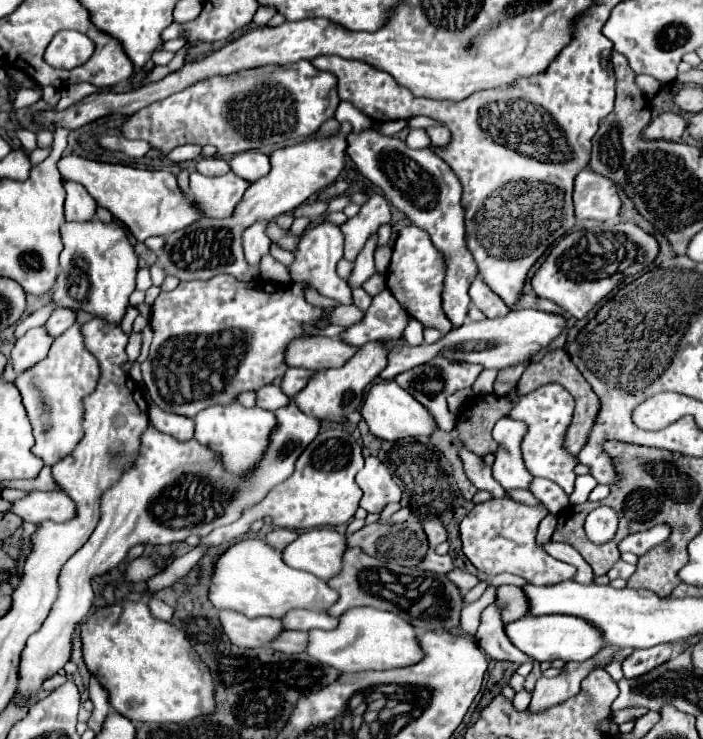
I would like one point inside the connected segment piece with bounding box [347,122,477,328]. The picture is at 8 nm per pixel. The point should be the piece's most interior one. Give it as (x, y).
(417, 182)

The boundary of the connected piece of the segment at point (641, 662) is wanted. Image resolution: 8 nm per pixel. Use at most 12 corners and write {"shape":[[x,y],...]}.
{"shape":[[673,644],[635,650],[623,660],[625,676],[637,678],[671,658]]}

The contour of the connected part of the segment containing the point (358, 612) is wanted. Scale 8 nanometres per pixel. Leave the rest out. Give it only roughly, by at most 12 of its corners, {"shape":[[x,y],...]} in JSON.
{"shape":[[353,608],[309,632],[307,654],[339,672],[389,670],[425,654],[397,614]]}

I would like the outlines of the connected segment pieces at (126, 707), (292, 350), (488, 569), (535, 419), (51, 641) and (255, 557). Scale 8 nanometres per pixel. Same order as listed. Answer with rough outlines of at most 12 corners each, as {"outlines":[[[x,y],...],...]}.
{"outlines":[[[145,602],[81,628],[89,672],[133,722],[215,710],[209,666]],[[299,338],[285,362],[309,370],[339,368],[359,348],[341,338]],[[475,504],[463,552],[487,576],[571,580],[573,566],[535,544],[543,504]],[[553,382],[517,396],[529,426],[527,470],[571,494],[579,462],[565,450],[573,396]],[[279,408],[245,478],[149,426],[21,654],[35,696],[69,662],[89,580],[135,544],[207,536],[293,474],[319,420]],[[259,538],[217,560],[209,600],[247,618],[327,610],[337,590]]]}

